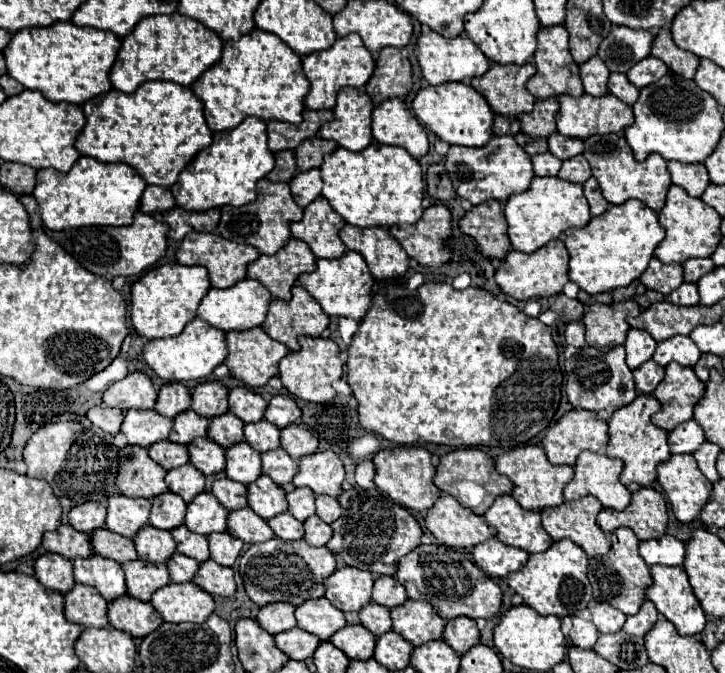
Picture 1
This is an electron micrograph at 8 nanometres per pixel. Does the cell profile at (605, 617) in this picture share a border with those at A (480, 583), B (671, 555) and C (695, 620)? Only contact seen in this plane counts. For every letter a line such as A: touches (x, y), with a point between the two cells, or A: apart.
A: apart
B: apart
C: apart

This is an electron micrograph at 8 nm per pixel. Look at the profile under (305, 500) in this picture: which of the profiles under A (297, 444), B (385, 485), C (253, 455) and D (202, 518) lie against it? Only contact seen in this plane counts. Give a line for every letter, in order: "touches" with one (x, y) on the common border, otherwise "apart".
A: apart
B: apart
C: apart
D: apart

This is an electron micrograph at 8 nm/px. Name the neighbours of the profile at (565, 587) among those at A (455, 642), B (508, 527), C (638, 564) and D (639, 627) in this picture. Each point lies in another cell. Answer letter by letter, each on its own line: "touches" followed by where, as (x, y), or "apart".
A: apart
B: touches (542, 551)
C: touches (588, 580)
D: apart

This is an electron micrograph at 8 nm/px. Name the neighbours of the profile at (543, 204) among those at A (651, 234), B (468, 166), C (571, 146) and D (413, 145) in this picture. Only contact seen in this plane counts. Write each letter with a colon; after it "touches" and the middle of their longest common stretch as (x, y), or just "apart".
A: touches (577, 227)
B: touches (522, 191)
C: apart
D: apart

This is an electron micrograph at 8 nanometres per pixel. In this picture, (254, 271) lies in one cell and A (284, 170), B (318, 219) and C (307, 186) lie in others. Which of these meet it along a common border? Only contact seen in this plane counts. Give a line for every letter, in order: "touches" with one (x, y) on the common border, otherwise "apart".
A: apart
B: touches (307, 245)
C: apart

